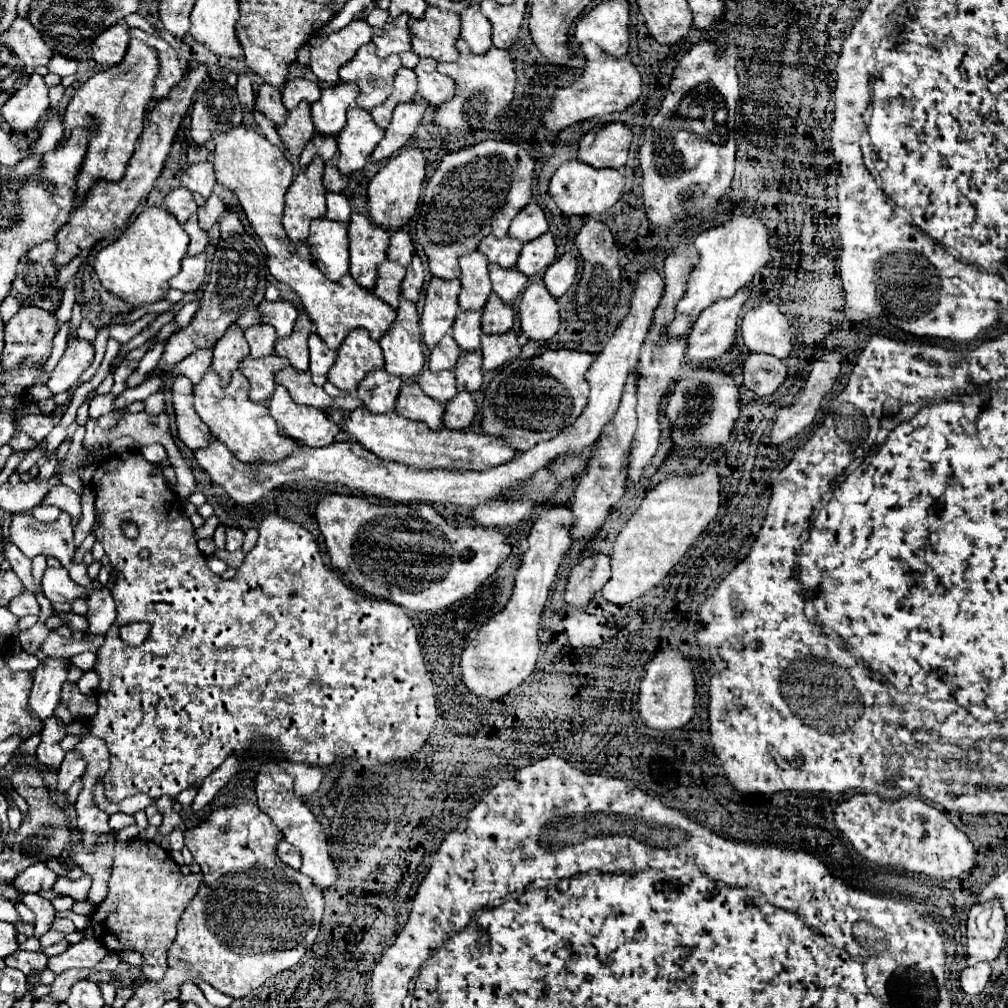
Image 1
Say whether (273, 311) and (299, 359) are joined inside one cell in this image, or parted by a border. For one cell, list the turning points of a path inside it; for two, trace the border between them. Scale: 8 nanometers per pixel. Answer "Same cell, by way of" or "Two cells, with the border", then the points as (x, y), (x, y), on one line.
Two cells, with the border (277, 339), (287, 338), (288, 336), (290, 336), (290, 334), (292, 334), (294, 324), (296, 323), (296, 320), (299, 316), (300, 309)

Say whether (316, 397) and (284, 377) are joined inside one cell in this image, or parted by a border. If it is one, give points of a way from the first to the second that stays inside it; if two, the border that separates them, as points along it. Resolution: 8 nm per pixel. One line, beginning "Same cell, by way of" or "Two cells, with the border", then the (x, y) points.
Same cell, by way of (316, 401)

